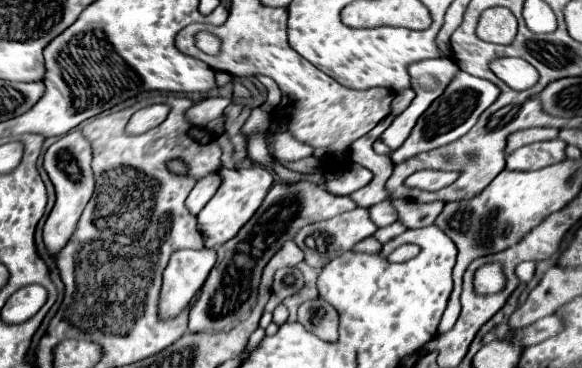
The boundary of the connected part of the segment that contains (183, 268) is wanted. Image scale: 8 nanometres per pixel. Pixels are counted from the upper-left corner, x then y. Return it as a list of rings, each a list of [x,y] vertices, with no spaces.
[[[180,249],[172,253],[168,267],[164,269],[164,285],[160,297],[160,317],[170,319],[178,315],[200,285],[206,281],[210,269],[216,263],[214,249]]]

